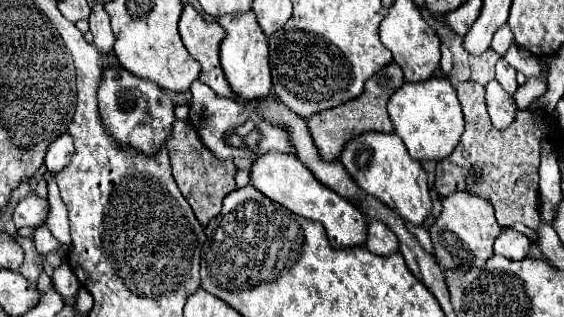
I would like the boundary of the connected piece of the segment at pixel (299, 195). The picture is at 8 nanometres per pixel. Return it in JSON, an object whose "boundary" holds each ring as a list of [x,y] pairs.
{"boundary":[[[264,153],[260,155],[250,169],[250,185],[256,187],[262,195],[266,195],[268,199],[280,203],[282,207],[290,209],[296,215],[302,215],[306,219],[312,221],[320,221],[326,227],[330,245],[340,249],[340,247],[352,247],[352,245],[362,245],[366,241],[366,217],[364,213],[350,203],[348,199],[340,197],[338,193],[334,193],[332,189],[324,187],[312,173],[310,169],[300,163],[300,159],[296,155],[290,153]]]}

